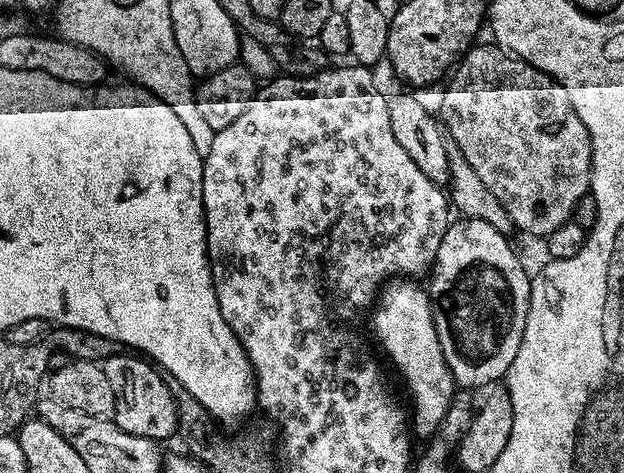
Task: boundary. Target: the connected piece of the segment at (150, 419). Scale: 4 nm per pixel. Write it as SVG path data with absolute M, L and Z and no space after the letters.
M118 353L104 360L103 366L107 381L111 381L111 389L115 389L115 409L111 418L119 425L119 429L123 429L123 433L154 441L169 439L173 434L178 434L178 406L174 388L152 362L133 353Z

